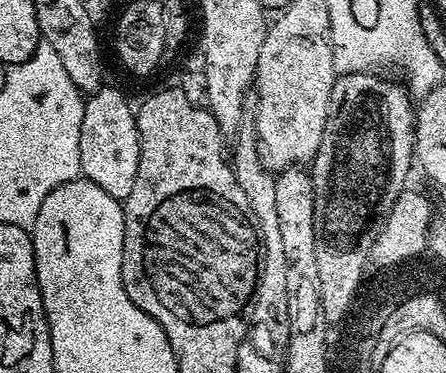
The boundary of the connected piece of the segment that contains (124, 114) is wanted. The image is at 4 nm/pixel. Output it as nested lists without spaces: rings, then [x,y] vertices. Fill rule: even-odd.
[[[104,84],[95,94],[85,99],[84,120],[80,124],[80,168],[81,177],[92,184],[104,188],[108,196],[124,200],[128,192],[132,192],[132,184],[136,184],[136,168],[140,168],[140,132],[135,107],[110,84]]]

